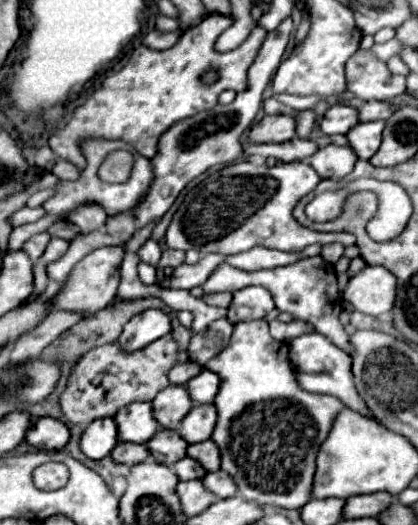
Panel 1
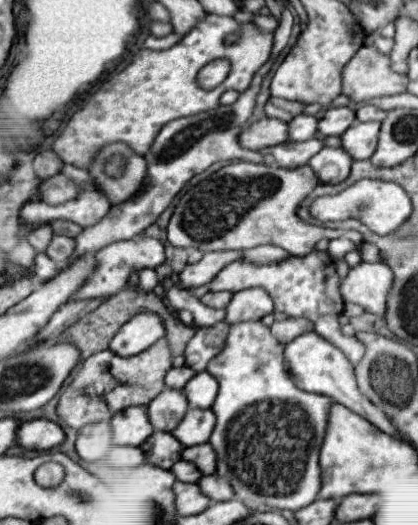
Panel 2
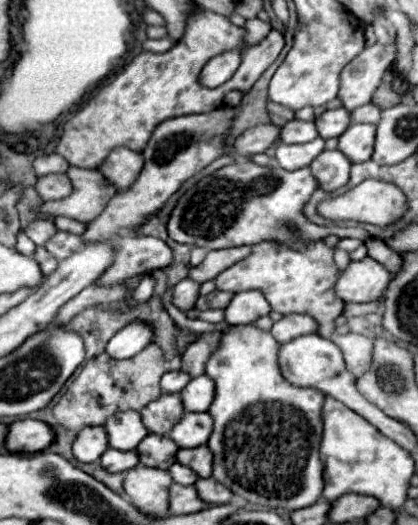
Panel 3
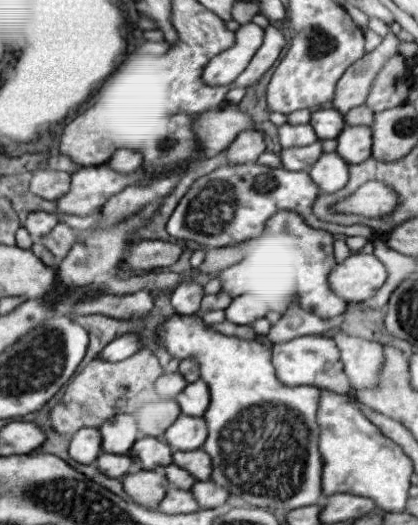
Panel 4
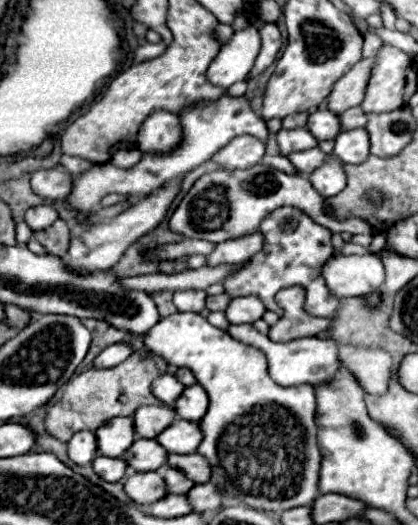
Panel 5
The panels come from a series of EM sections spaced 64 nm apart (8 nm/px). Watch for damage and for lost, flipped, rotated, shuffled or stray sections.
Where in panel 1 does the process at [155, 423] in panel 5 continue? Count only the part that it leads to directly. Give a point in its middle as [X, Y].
[171, 406]

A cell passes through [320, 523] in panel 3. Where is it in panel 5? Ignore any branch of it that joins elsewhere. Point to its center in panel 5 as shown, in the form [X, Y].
[296, 521]

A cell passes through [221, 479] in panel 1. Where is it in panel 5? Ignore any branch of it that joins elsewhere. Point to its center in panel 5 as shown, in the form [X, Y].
[206, 497]

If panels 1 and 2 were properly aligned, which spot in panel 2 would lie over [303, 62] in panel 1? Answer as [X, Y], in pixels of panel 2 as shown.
[303, 62]

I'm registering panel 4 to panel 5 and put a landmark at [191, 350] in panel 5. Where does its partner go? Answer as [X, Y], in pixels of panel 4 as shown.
[191, 350]

